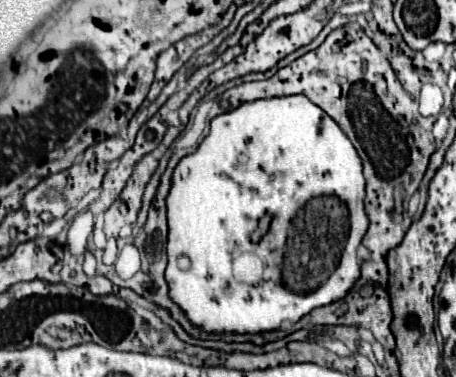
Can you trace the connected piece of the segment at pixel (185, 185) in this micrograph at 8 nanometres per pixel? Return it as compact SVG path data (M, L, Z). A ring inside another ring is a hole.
M304 95L252 101L214 117L210 133L200 147L184 157L174 169L172 189L166 199L170 229L166 281L170 285L172 301L186 309L186 315L194 325L200 325L210 333L260 333L278 329L282 321L296 323L318 305L342 299L354 287L360 273L356 249L368 229L364 187L362 163L358 161L358 153L350 139L338 129L332 117ZM262 203L290 203L294 219L262 217ZM322 217L330 217L328 223L336 223L338 219L338 235L326 233ZM262 219L268 221L266 229L262 227ZM256 231L264 233L254 239ZM246 251L258 253L264 259L264 275L254 285L240 283L232 275L234 255ZM182 255L190 259L190 269L178 269L176 261Z

